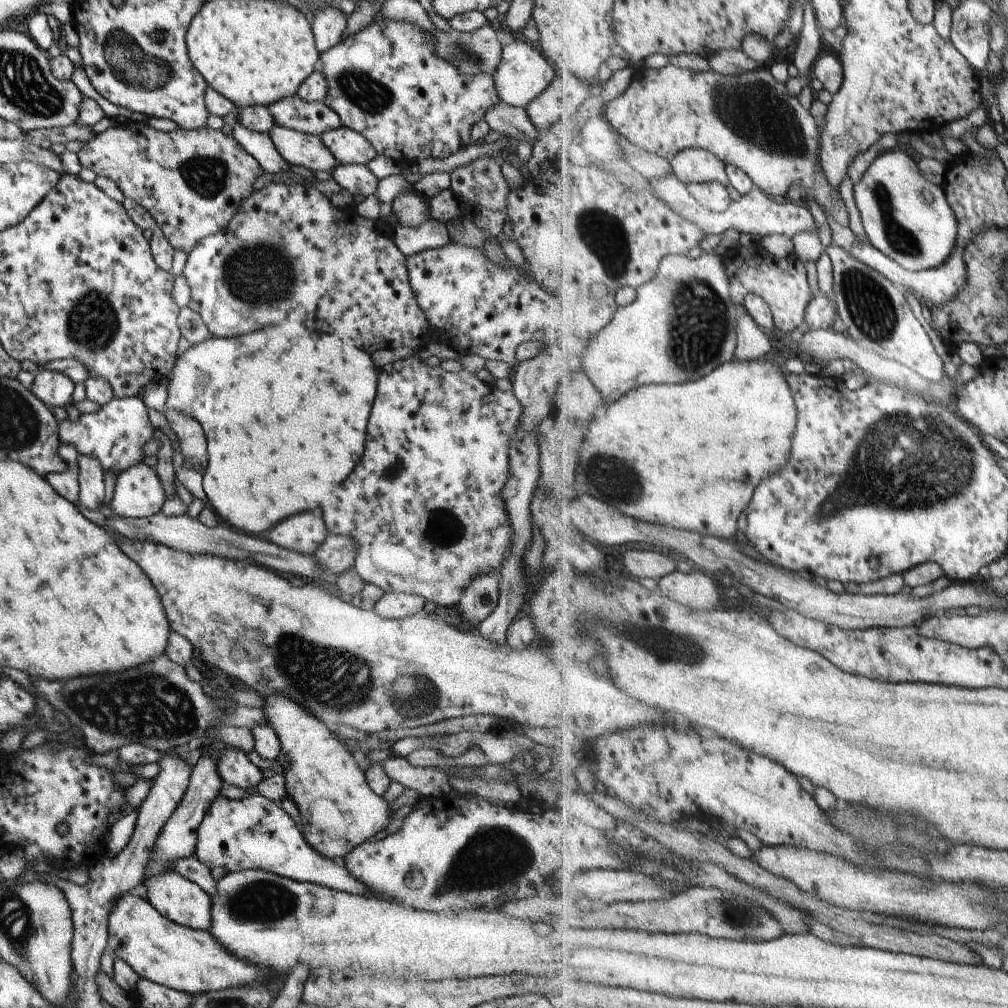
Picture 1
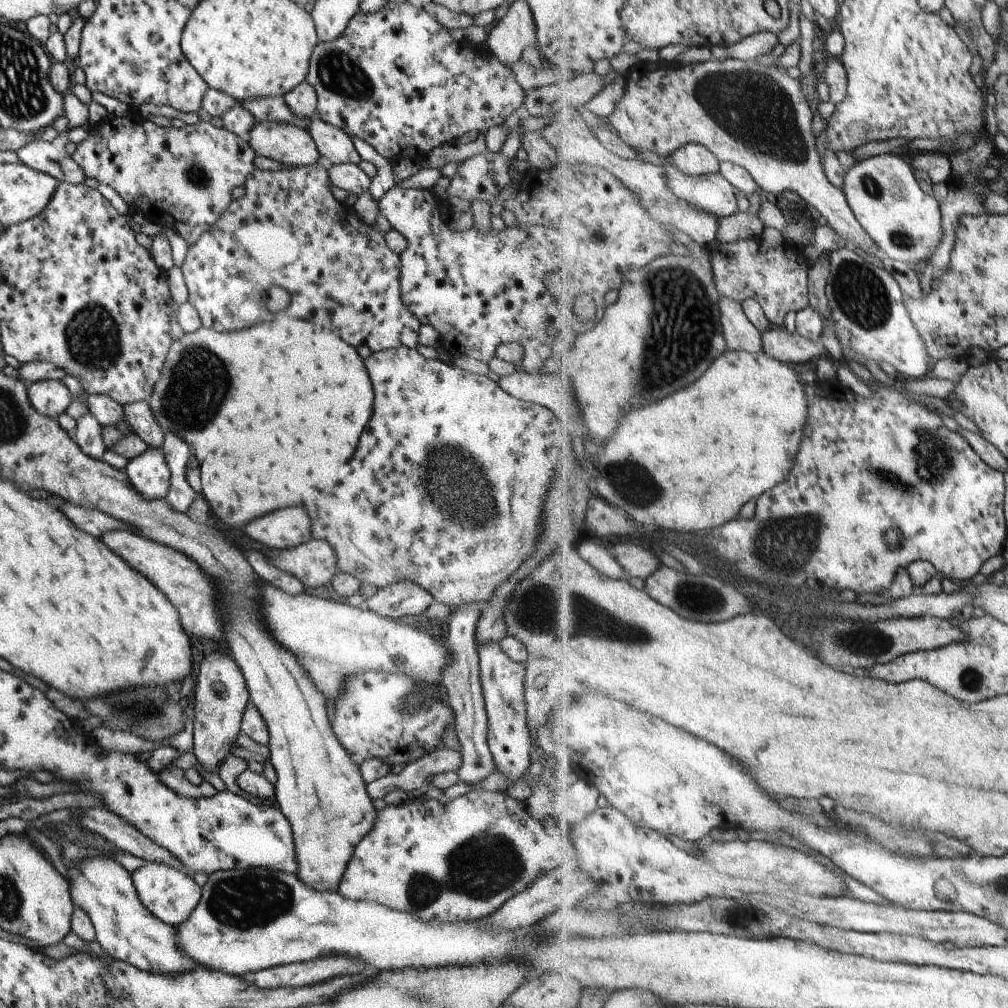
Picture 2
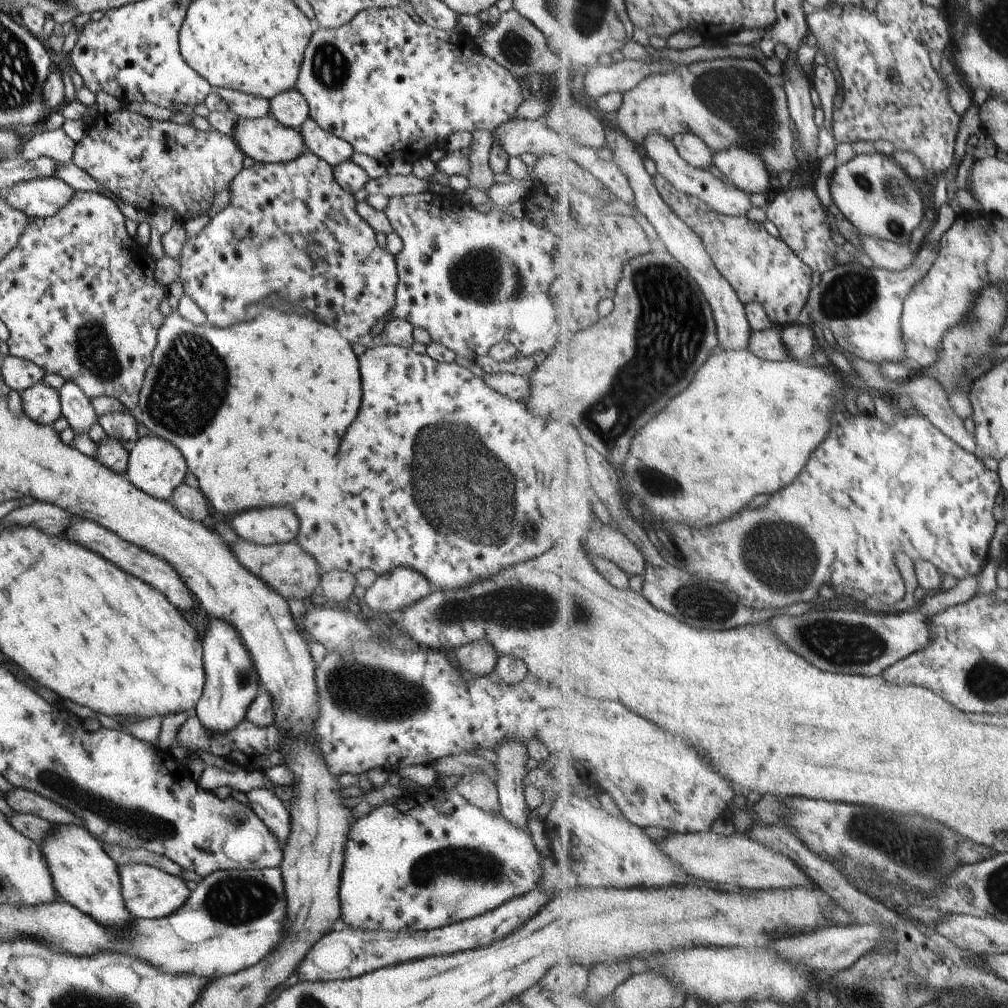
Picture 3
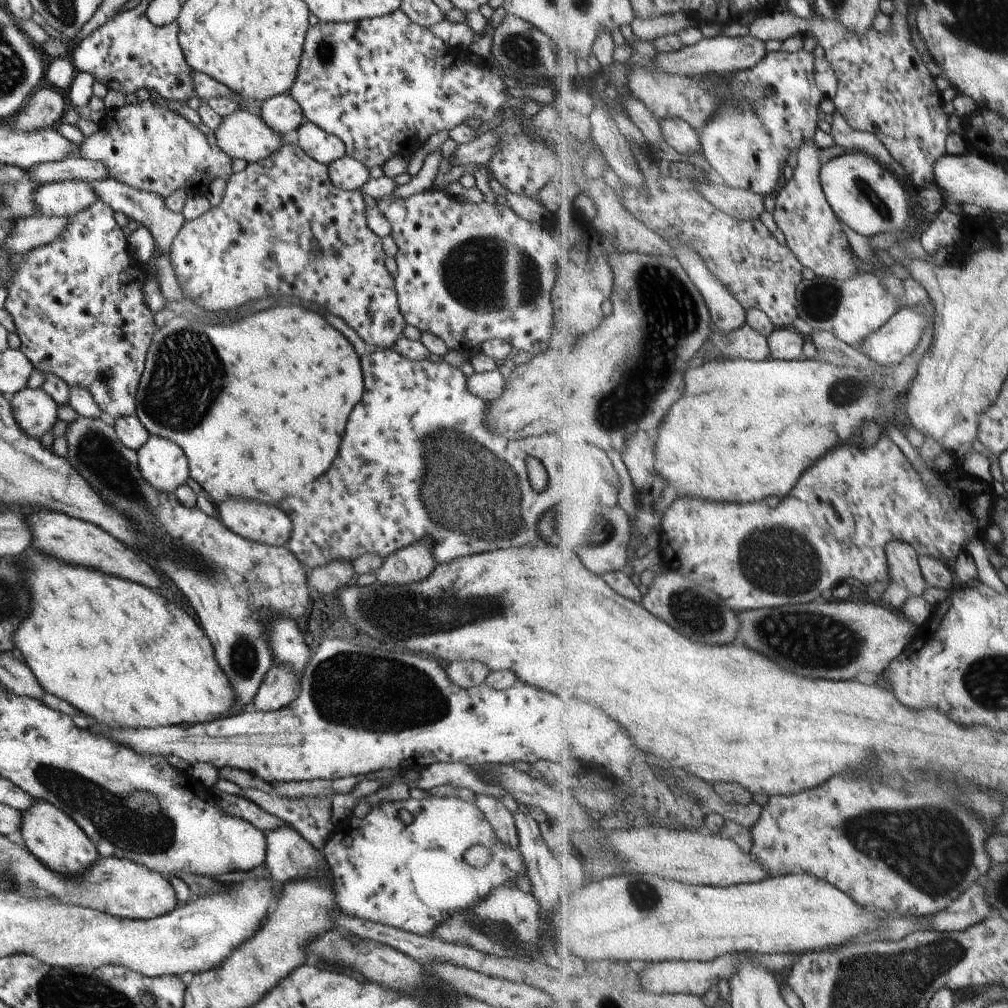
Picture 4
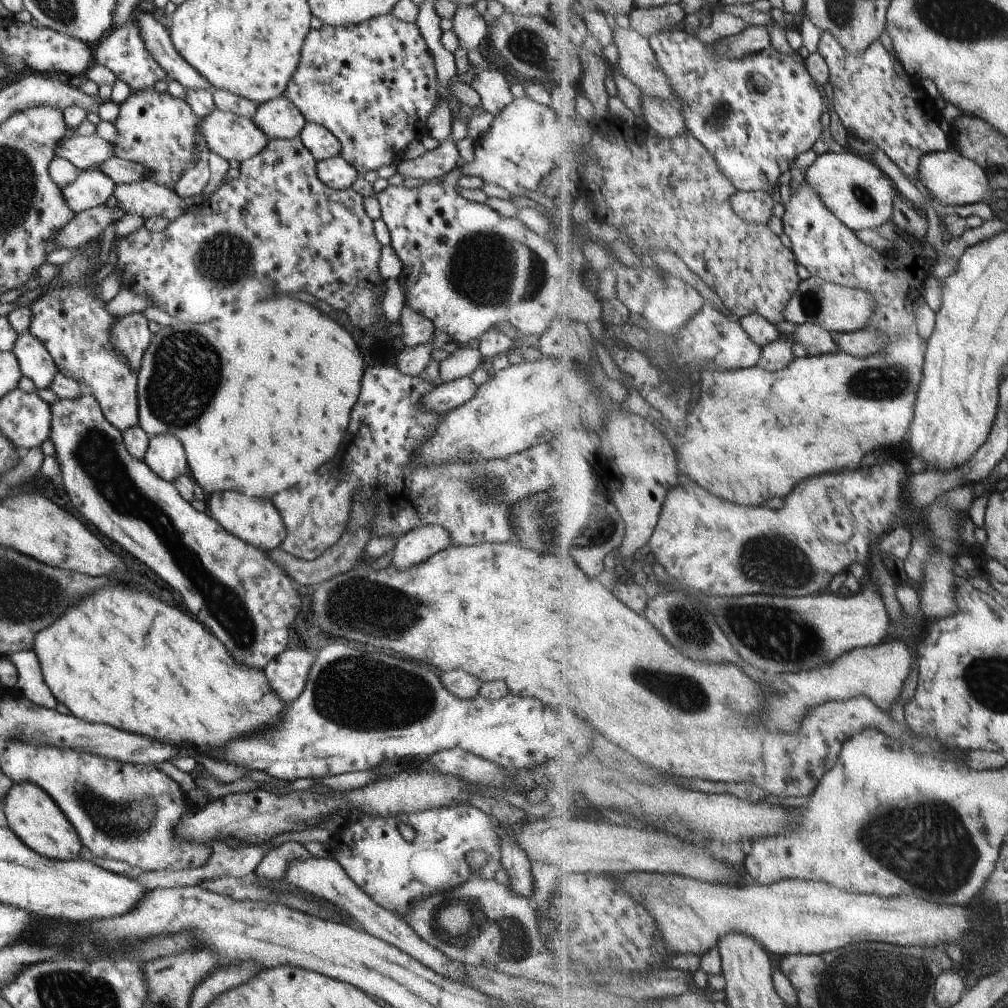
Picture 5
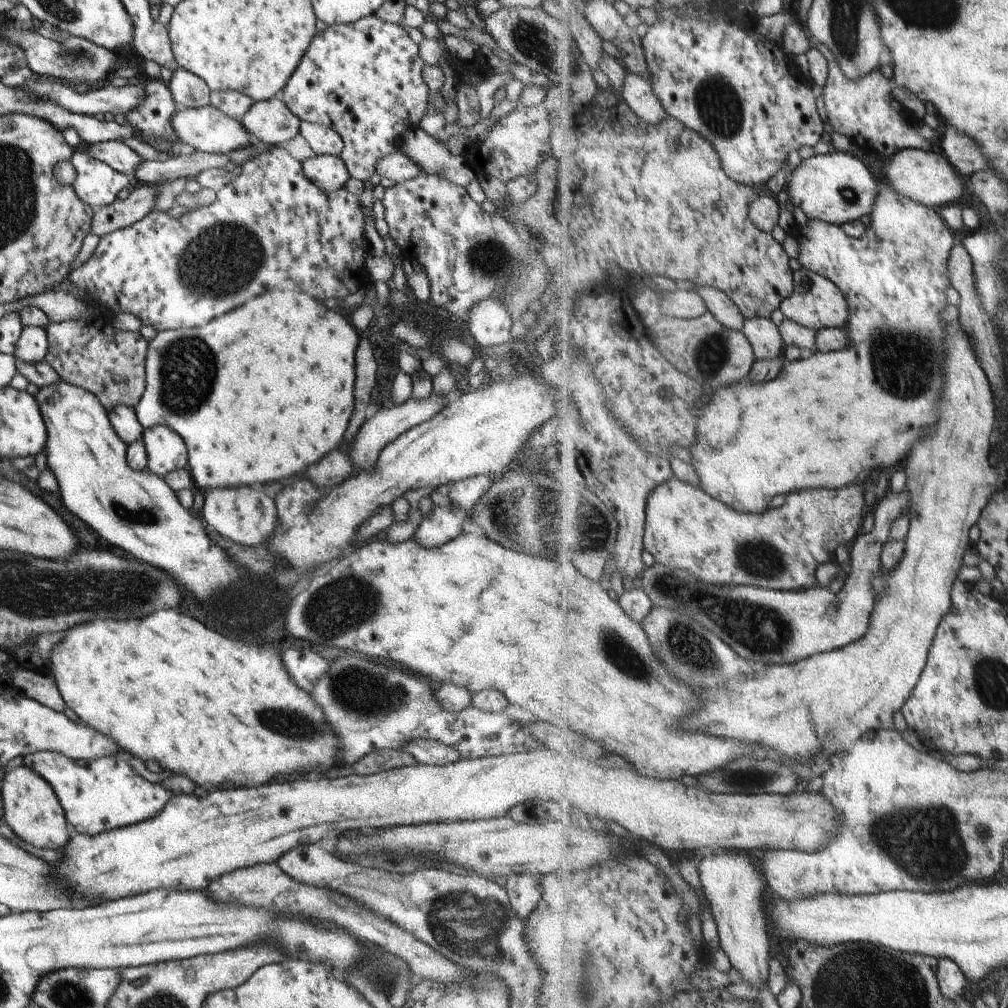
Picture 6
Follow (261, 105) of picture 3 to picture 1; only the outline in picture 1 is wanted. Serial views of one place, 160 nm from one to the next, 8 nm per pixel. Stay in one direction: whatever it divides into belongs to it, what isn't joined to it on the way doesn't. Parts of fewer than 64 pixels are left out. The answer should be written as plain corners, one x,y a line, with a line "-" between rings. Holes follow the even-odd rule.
296,94
266,106
276,125
308,135
336,129
342,125
339,117
322,101
304,101

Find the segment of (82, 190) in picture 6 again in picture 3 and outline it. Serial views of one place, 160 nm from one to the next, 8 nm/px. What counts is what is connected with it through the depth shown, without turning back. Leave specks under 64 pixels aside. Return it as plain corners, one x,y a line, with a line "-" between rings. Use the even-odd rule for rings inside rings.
53,176
17,182
2,192
9,208
23,212
27,218
48,218
71,200
73,190

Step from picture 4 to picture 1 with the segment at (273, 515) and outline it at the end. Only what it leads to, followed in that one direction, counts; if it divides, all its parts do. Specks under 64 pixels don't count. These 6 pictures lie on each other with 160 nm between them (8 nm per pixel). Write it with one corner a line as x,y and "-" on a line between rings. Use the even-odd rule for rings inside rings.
293,514
275,524
267,532
267,540
285,550
311,556
328,534
324,524
320,514

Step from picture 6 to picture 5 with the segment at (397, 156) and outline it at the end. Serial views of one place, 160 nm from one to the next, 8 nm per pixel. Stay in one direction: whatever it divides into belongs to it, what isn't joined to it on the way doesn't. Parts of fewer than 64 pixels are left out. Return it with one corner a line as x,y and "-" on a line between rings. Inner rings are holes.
447,139
434,150
430,149
415,159
399,158
393,162
396,172
405,179
421,179
422,181
440,177
456,166
455,162
459,155
454,143
453,140

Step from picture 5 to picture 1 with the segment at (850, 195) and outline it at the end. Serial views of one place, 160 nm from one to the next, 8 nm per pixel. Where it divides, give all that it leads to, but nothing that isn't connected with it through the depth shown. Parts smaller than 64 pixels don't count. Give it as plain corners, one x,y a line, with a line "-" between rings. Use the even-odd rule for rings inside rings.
891,148
879,154
860,181
853,185
853,194
867,238
903,268
910,271
931,270
943,266
949,260
958,242
958,218
948,203
943,185
927,182
919,172
917,162
913,162
907,152

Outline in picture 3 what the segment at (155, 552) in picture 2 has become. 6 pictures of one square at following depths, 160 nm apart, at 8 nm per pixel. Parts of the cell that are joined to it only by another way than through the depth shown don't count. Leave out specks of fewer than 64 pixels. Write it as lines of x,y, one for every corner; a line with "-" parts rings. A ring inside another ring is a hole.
75,517
71,520
71,526
63,532
63,538
71,540
71,542
77,542
77,544
83,544
87,550
103,556
105,560
109,560
111,564
115,564
123,572
139,578
141,582
145,582
149,586
153,586
179,610
187,610
191,604
194,606
196,603
193,602
193,598
189,594
189,588
183,584
183,580
177,576
177,572
175,572
175,568
171,567
171,564
167,564
161,558
145,552
143,548
136,548
133,544
128,544
125,540
121,540
119,536
115,536
113,532
107,531
107,528
103,528
95,522

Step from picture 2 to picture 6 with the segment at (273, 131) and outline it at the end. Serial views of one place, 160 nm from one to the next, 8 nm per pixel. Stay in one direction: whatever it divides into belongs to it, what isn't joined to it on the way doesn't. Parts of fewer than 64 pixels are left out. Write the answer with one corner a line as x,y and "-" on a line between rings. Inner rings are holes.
210,104
199,108
180,108
170,116
170,125
179,142
187,150
204,153
230,153
248,145
247,132
239,121
224,115
219,109

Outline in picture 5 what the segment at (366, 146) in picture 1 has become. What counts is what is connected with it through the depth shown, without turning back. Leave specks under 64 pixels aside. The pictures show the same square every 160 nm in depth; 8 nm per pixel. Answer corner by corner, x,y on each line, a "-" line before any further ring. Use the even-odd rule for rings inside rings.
305,123
299,134
302,145
316,161
340,154
340,142
324,126

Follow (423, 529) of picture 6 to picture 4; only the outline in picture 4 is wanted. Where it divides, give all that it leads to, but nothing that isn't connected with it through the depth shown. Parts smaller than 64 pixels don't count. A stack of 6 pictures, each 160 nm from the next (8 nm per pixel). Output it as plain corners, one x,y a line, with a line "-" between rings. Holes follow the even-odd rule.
423,537
406,547
394,550
383,558
382,565
375,572
375,582
404,585
426,579
436,565
432,555
433,544
431,537

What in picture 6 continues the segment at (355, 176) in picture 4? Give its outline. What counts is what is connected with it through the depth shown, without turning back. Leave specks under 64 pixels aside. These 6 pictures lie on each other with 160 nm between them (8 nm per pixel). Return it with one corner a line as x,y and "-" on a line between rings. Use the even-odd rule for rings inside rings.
314,155
300,163
305,178
325,192
339,190
350,177
338,156

